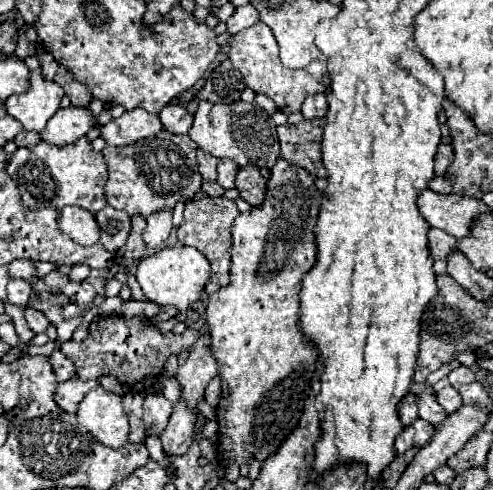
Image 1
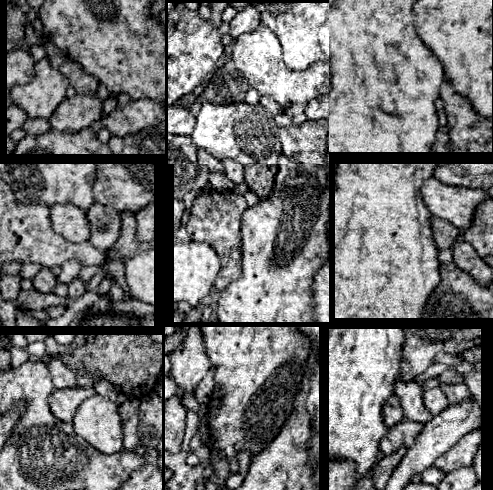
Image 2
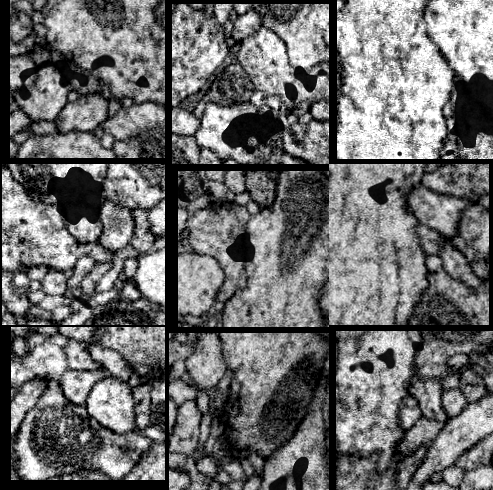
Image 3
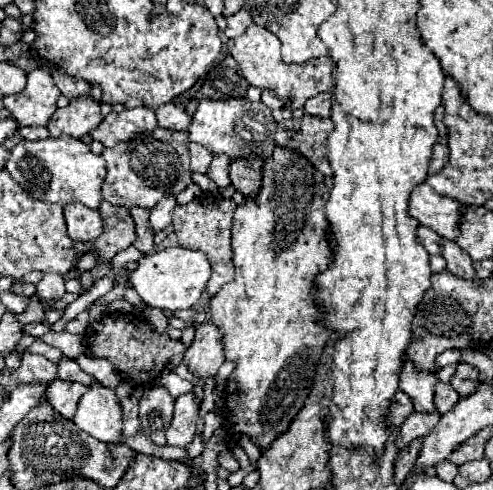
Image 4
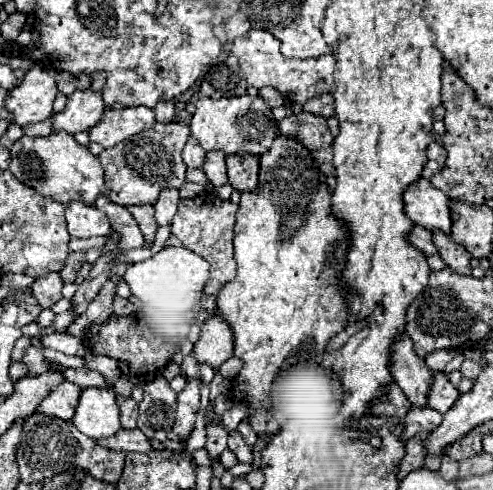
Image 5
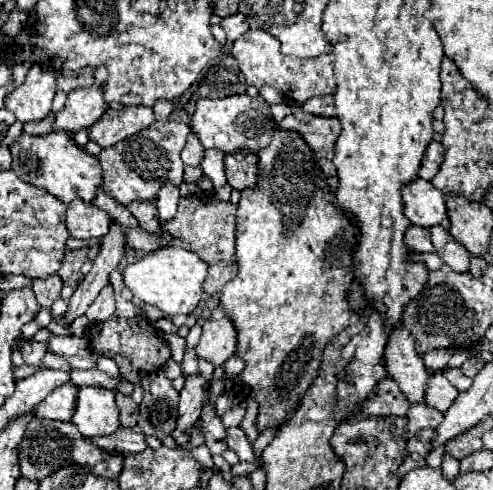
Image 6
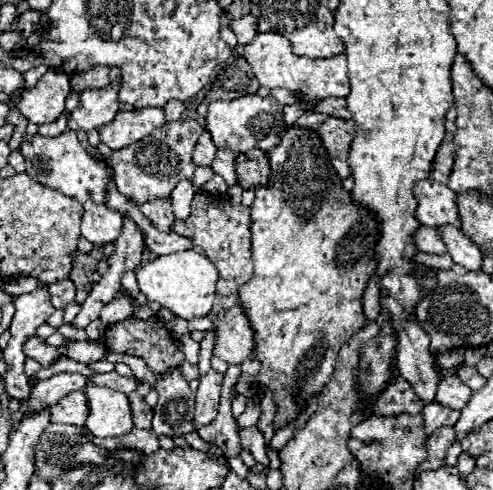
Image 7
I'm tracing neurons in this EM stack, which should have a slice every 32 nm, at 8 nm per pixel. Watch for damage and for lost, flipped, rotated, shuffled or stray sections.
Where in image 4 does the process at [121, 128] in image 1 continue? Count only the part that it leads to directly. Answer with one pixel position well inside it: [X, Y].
[116, 128]

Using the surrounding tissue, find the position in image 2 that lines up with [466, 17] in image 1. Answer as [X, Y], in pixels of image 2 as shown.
[464, 6]

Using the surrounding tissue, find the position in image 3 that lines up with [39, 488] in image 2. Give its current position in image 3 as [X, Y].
[53, 470]

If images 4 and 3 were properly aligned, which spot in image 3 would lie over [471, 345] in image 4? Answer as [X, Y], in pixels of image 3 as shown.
[478, 349]

